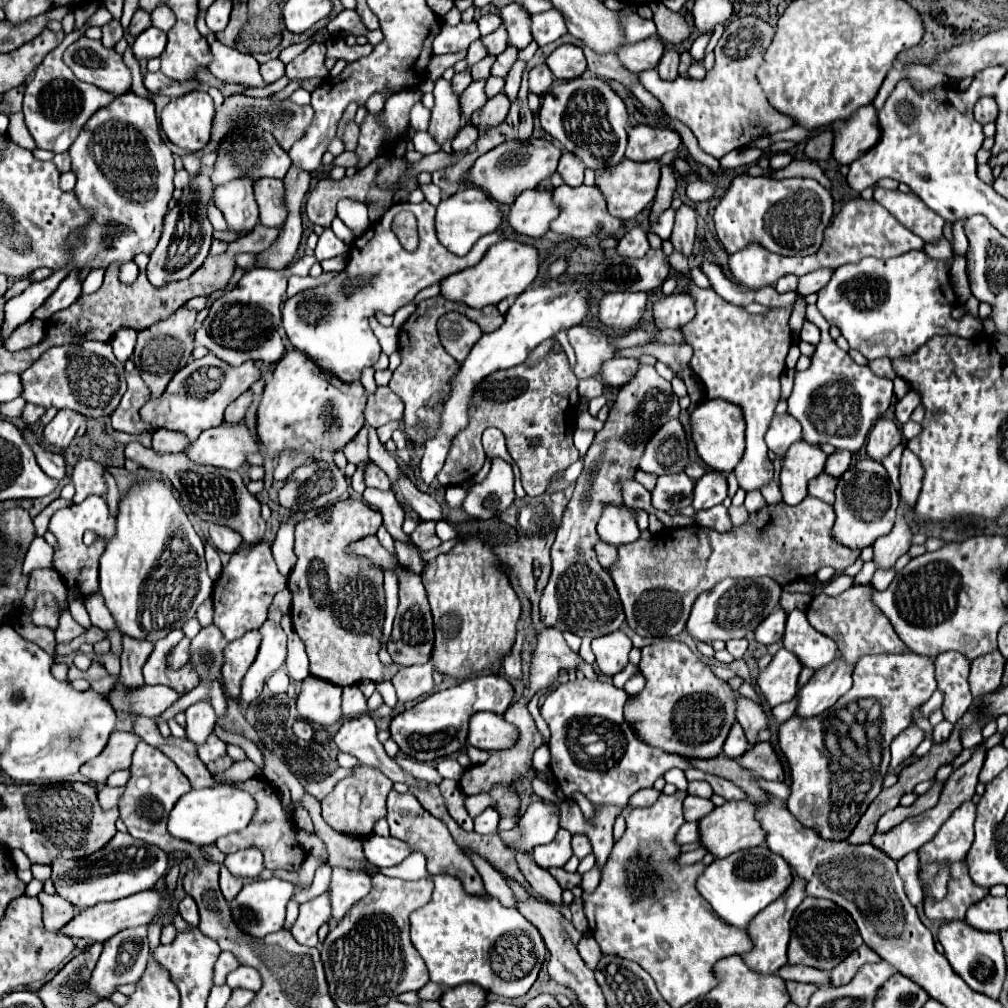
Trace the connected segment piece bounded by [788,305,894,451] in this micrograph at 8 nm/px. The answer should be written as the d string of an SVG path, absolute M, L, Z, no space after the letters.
M807 305L806 319L821 330L821 339L812 355L812 365L796 373L794 391L788 399L788 413L802 425L802 439L812 445L830 443L836 449L858 451L876 419L884 415L892 401L892 381L878 377L870 367L856 365L830 337L830 324L820 315L816 305Z

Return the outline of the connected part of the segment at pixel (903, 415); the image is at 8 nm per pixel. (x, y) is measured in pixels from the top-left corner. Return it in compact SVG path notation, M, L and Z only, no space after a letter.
M910 389L908 395L896 403L896 419L900 423L910 421L910 415L912 415L912 411L914 411L916 405L920 405L920 395L914 389Z

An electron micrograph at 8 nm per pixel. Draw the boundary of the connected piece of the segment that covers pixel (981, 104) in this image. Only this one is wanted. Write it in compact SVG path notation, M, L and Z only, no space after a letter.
M980 97L974 105L974 117L978 123L986 125L998 117L998 107L992 97Z

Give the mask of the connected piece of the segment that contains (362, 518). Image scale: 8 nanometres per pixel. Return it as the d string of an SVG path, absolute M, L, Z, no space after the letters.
M356 499L334 503L328 521L322 521L320 517L312 517L296 525L294 553L298 561L288 575L288 589L292 593L292 609L290 609L292 627L306 645L306 653L310 659L310 675L318 679L326 679L338 687L356 685L360 681L374 681L374 683L390 681L398 671L398 665L384 665L378 659L380 631L384 623L382 571L380 567L374 567L366 559L354 559L344 555L344 549L352 541L362 539L366 535L374 535L380 525L382 525L382 515L368 503Z

